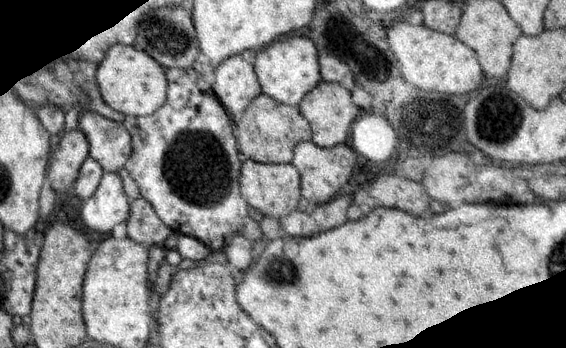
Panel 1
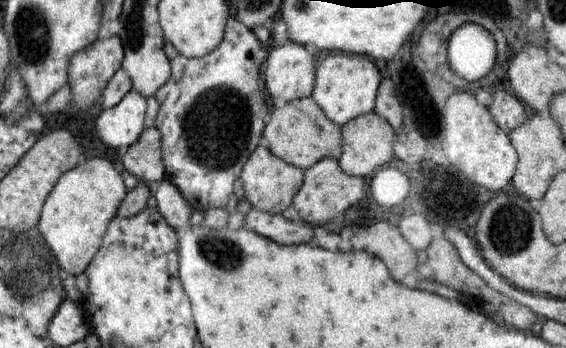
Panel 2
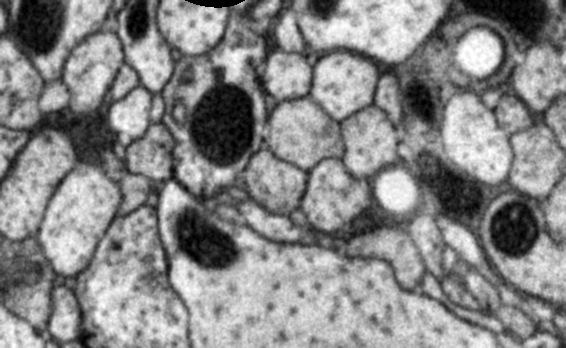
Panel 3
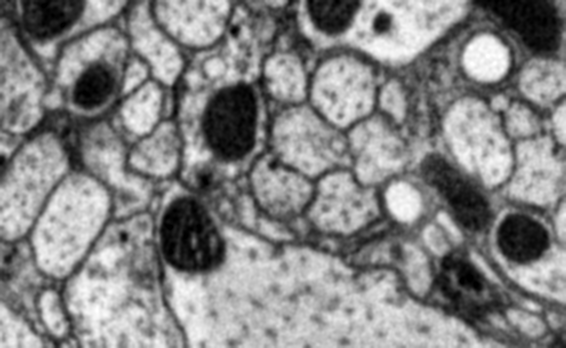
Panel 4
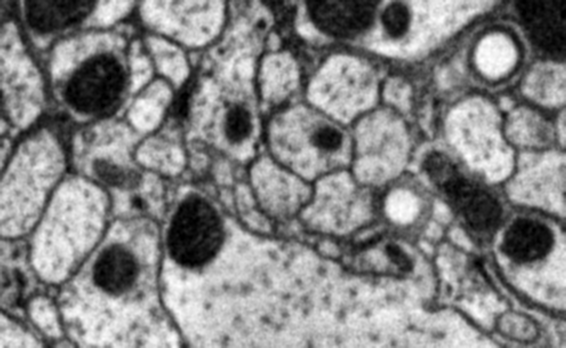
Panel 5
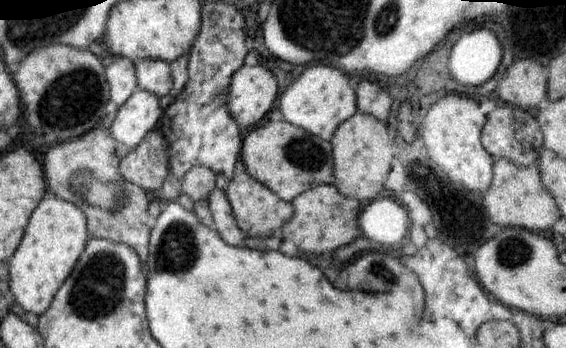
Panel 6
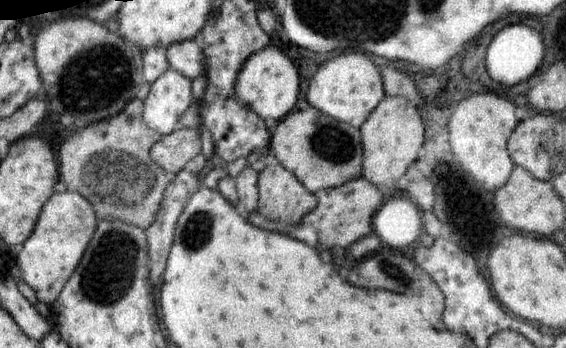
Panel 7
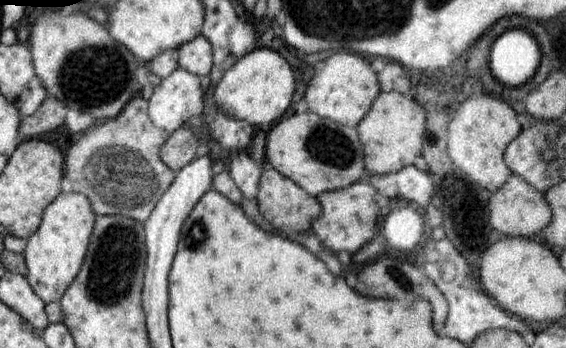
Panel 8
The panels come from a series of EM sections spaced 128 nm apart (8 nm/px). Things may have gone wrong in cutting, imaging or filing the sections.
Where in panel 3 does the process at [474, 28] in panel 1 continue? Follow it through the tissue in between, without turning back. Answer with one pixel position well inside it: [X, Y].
[539, 164]

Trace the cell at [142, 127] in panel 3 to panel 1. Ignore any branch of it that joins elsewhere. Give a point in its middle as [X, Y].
[106, 210]

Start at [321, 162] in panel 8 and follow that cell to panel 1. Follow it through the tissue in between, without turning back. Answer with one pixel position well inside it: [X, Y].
[270, 131]

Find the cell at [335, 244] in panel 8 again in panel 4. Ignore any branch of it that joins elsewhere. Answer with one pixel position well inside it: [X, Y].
[343, 208]

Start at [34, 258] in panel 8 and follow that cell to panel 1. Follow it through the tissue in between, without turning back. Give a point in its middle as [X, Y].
[116, 295]

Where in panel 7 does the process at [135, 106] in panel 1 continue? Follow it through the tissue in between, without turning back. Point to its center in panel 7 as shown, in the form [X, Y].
[162, 10]

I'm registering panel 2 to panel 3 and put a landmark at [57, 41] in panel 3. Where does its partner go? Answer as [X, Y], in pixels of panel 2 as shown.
[58, 39]

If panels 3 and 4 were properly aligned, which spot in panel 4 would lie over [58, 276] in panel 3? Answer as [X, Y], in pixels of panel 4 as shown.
[56, 275]

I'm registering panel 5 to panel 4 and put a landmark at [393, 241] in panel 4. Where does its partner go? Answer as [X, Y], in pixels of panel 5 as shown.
[387, 239]

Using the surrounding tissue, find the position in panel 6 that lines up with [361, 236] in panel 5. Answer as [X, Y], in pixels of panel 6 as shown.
[343, 245]

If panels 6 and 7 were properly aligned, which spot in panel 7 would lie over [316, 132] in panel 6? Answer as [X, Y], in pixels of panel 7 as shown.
[343, 119]

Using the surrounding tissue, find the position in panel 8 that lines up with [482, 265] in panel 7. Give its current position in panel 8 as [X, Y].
[479, 260]

